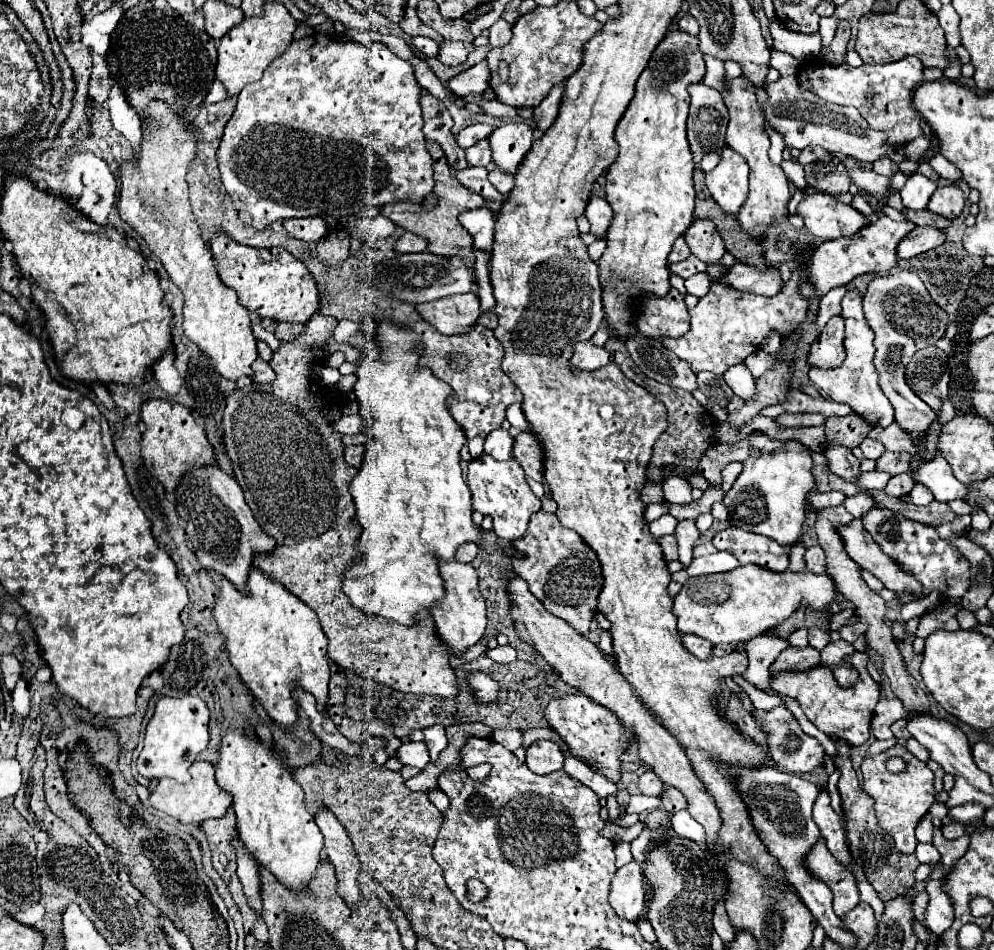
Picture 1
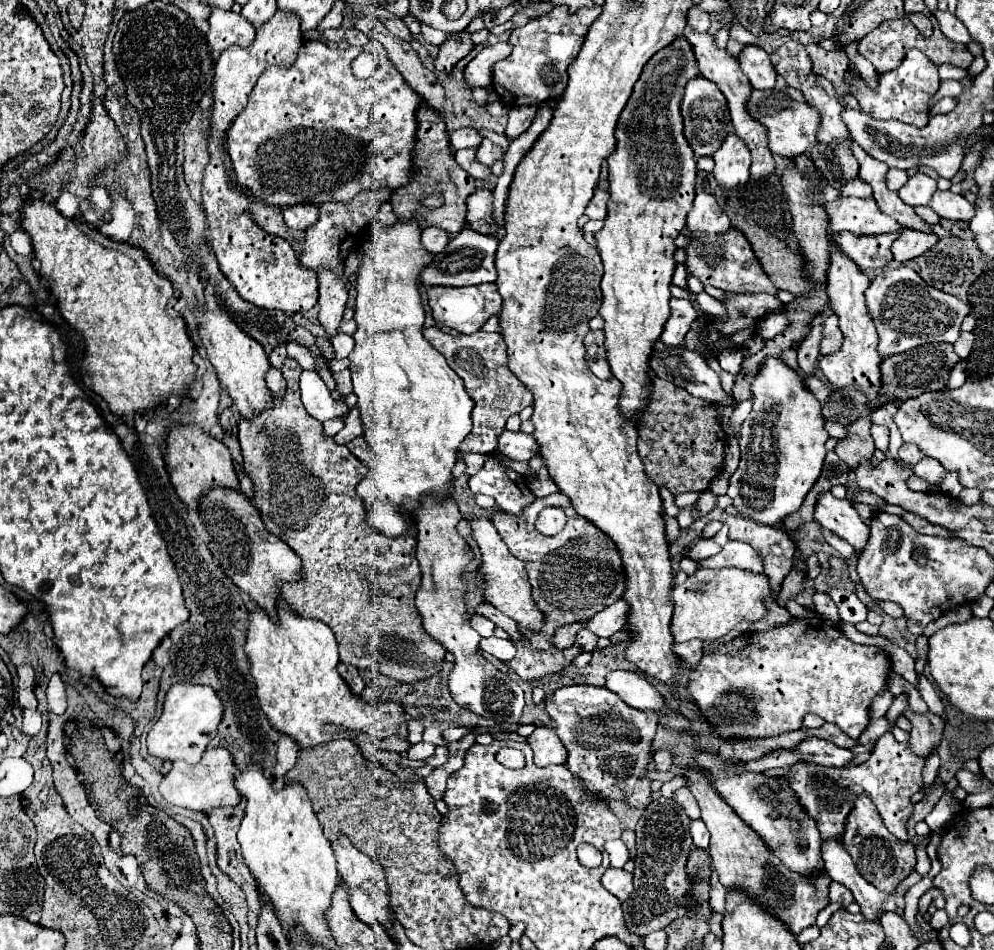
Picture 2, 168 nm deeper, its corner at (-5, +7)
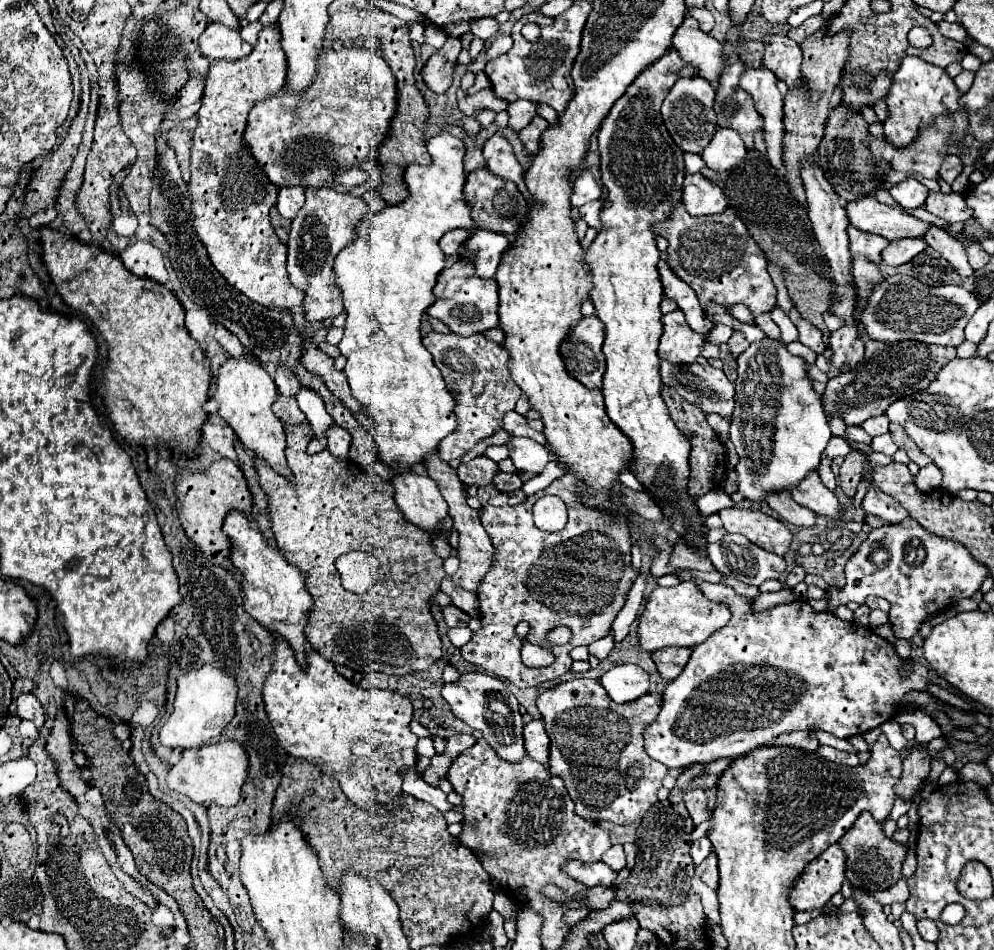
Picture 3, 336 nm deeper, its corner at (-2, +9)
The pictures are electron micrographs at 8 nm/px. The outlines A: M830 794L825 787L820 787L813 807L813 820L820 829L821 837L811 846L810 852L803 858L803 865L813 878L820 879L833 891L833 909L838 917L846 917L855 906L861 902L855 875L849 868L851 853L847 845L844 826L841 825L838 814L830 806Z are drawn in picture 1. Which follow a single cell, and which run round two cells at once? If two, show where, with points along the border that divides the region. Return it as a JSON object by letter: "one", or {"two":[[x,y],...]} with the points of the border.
{"A":{"two":[[820,837],[825,839],[829,851],[848,867]]}}

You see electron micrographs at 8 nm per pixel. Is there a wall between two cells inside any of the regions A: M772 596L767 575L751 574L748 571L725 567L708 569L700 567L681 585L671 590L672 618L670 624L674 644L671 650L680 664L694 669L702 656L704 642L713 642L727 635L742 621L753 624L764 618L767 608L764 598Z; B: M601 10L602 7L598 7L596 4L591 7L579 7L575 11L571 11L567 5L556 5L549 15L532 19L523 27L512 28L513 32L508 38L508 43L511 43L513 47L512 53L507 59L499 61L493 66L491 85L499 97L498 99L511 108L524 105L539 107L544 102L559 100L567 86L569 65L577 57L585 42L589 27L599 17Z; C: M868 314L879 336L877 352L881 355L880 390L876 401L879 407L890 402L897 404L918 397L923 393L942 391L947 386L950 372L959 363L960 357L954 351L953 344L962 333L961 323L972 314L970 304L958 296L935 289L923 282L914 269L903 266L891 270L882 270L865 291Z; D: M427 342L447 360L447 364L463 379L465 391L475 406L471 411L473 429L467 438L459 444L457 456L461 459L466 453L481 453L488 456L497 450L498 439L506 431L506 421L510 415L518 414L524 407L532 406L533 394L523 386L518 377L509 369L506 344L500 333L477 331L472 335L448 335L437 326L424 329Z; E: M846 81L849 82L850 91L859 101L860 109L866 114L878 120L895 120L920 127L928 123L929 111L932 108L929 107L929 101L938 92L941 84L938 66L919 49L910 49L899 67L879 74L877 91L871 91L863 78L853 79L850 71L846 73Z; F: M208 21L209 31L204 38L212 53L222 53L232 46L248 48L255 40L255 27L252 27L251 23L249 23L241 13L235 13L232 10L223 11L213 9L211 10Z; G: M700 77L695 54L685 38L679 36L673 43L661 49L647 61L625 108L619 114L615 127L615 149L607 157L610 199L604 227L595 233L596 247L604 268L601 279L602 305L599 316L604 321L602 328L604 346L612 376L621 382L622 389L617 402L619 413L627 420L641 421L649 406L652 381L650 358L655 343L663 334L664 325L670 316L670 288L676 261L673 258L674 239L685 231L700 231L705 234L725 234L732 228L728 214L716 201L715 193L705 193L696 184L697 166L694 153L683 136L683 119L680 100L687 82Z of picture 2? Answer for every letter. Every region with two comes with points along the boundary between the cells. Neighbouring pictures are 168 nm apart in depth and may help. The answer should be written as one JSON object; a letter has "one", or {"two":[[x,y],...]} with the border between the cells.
{"A":{"two":[[703,642],[698,638],[692,638],[674,643]]},"B":"one","C":{"two":[[952,344],[941,341],[924,342],[902,352],[882,358]]},"D":"one","E":"one","F":"one","G":{"two":[[697,186],[691,207],[686,214],[686,230]]}}

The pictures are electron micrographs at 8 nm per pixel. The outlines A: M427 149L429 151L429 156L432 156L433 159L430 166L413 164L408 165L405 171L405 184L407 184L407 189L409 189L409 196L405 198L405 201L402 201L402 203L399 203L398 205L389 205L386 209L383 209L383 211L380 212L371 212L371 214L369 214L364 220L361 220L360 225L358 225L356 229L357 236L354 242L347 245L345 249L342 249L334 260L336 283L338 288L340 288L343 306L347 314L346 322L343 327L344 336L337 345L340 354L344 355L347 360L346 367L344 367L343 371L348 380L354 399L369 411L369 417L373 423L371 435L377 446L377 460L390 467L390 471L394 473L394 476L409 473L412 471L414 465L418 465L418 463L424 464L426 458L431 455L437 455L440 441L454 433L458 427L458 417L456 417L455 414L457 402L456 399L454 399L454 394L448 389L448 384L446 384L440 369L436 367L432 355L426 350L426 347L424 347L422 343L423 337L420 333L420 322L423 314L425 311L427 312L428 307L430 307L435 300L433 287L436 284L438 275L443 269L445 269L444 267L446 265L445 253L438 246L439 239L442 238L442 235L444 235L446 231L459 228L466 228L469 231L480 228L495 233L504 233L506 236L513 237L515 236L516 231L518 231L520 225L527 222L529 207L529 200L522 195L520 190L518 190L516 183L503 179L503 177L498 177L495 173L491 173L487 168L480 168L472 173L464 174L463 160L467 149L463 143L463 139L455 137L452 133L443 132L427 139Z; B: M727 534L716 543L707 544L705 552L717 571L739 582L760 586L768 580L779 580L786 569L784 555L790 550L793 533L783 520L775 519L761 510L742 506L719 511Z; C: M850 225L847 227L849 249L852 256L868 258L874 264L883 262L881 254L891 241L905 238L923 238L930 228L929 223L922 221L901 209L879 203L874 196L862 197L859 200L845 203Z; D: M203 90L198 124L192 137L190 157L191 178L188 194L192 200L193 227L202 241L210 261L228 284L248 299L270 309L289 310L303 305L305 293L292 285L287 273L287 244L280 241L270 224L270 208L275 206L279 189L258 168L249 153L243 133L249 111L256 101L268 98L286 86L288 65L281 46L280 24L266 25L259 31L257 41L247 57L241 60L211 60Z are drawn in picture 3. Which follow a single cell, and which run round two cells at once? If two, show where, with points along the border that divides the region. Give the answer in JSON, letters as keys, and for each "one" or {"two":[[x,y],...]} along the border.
{"A":{"two":[[467,174],[462,191],[470,208],[470,218],[476,227]]},"B":{"two":[[727,533],[743,534],[755,544],[765,550],[778,554],[782,558]]},"C":{"two":[[850,225],[867,232],[879,234],[890,241]]},"D":"one"}

